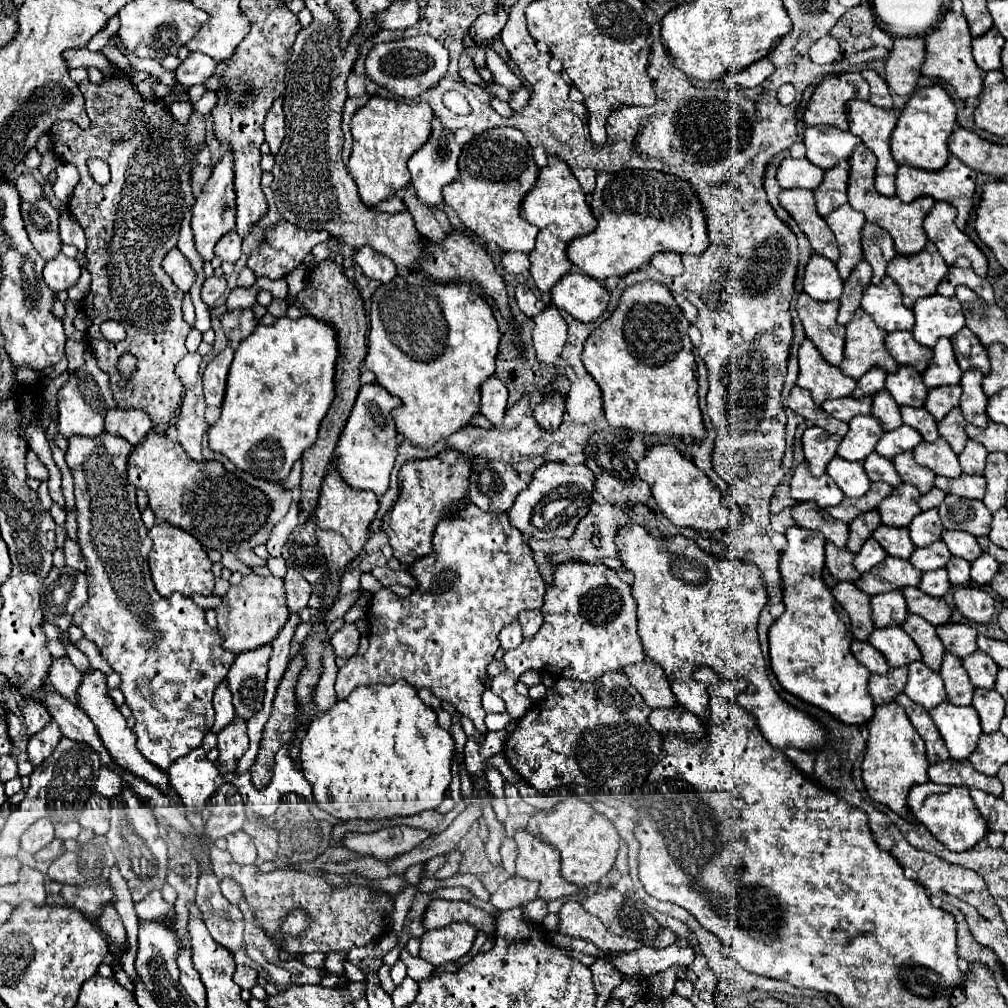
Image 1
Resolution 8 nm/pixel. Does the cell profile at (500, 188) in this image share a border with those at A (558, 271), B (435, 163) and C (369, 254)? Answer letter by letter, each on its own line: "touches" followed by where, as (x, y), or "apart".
A: touches (526, 219)
B: touches (455, 178)
C: apart

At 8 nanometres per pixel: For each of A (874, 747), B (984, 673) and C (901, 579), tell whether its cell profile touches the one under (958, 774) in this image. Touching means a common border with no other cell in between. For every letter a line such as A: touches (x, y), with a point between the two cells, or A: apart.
A: touches (927, 773)
B: apart
C: apart

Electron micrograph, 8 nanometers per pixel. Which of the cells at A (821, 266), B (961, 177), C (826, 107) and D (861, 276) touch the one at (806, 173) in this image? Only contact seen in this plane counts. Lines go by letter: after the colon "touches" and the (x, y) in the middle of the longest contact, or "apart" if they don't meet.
A: apart
B: apart
C: apart
D: apart

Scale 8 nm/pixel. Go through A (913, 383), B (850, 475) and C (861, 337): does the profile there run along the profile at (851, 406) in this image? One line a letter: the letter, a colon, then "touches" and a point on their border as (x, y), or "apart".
A: apart
B: apart
C: apart

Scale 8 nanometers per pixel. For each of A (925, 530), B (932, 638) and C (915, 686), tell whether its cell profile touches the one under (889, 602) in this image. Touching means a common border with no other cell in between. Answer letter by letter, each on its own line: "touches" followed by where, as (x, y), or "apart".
A: apart
B: touches (904, 619)
C: apart

